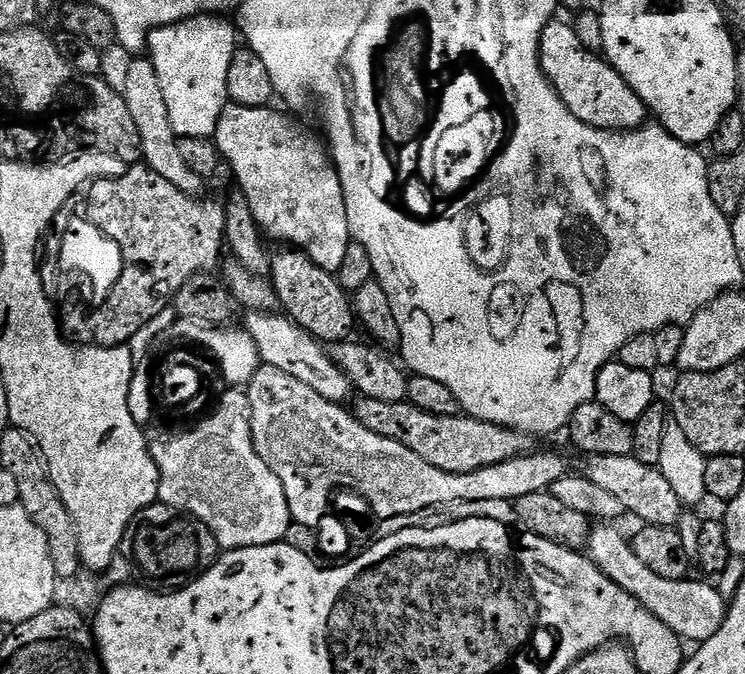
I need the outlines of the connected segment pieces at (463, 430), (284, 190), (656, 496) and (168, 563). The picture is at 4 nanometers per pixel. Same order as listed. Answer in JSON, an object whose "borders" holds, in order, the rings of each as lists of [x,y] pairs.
{"borders":[[[[374,398],[357,401],[356,405],[351,405],[350,411],[367,430],[400,442],[430,466],[450,474],[470,474],[486,466],[498,466],[498,462],[526,456],[534,448],[533,437],[526,433],[501,424],[475,420],[472,416],[426,414],[426,410],[418,410],[418,406],[407,402],[378,402]]],[[[232,104],[225,108],[224,113],[220,116],[220,121],[216,126],[216,135],[214,141],[216,148],[222,157],[225,165],[229,164],[232,167],[232,172],[236,175],[239,191],[244,193],[246,202],[250,202],[250,210],[254,214],[254,218],[258,222],[261,233],[269,241],[281,240],[281,245],[291,246],[293,249],[305,252],[310,259],[318,266],[322,266],[322,270],[336,274],[339,273],[339,268],[343,266],[348,260],[348,247],[353,247],[354,241],[352,239],[352,231],[348,225],[348,215],[346,214],[346,198],[342,190],[342,182],[340,181],[340,173],[337,171],[335,163],[326,151],[325,145],[320,144],[307,132],[304,128],[299,128],[294,121],[288,116],[283,116],[280,112],[275,112],[275,107],[269,106],[266,108],[247,108],[241,104]]],[[[602,454],[601,456],[584,456],[582,474],[595,482],[601,490],[608,491],[618,502],[622,502],[625,513],[637,516],[644,526],[654,528],[675,528],[680,520],[682,505],[678,494],[670,487],[670,482],[661,474],[659,467],[651,468],[646,462],[638,462],[634,455]]],[[[155,503],[144,508],[130,522],[124,535],[123,551],[137,569],[168,590],[190,583],[197,573],[205,572],[221,555],[222,549],[215,534],[205,524],[172,508],[169,504]]]]}

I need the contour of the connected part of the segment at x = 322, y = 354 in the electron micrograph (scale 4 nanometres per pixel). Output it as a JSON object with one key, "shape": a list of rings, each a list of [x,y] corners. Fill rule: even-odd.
{"shape":[[[249,311],[245,316],[244,329],[254,338],[258,346],[260,359],[264,364],[272,365],[283,373],[297,378],[310,389],[321,394],[327,401],[343,403],[352,387],[345,374],[332,361],[331,355],[319,341],[302,331],[293,321],[286,316],[276,316],[275,313]]]}

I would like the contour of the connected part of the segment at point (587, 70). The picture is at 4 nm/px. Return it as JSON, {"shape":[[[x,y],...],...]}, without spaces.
{"shape":[[[554,18],[542,30],[540,68],[570,114],[574,114],[574,118],[583,124],[602,132],[630,132],[634,128],[645,127],[647,120],[644,119],[649,119],[650,113],[642,98],[634,94],[622,74],[618,74],[618,70],[614,70],[607,59],[586,51],[571,23],[563,24],[560,18]]]}

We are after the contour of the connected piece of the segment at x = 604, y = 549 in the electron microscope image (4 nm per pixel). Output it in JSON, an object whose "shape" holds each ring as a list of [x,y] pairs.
{"shape":[[[597,523],[589,531],[586,555],[594,562],[594,566],[598,566],[598,570],[602,570],[602,574],[606,574],[606,578],[610,578],[610,582],[622,586],[622,590],[633,596],[646,610],[650,610],[650,614],[654,614],[658,622],[670,626],[670,630],[674,630],[674,634],[680,637],[681,641],[693,640],[693,645],[696,646],[703,644],[705,640],[718,634],[722,622],[728,617],[726,596],[714,585],[707,584],[712,582],[707,579],[658,578],[658,574],[654,574],[654,570],[650,570],[650,566],[645,566],[642,558],[638,558],[629,537],[624,537],[611,523]]]}

